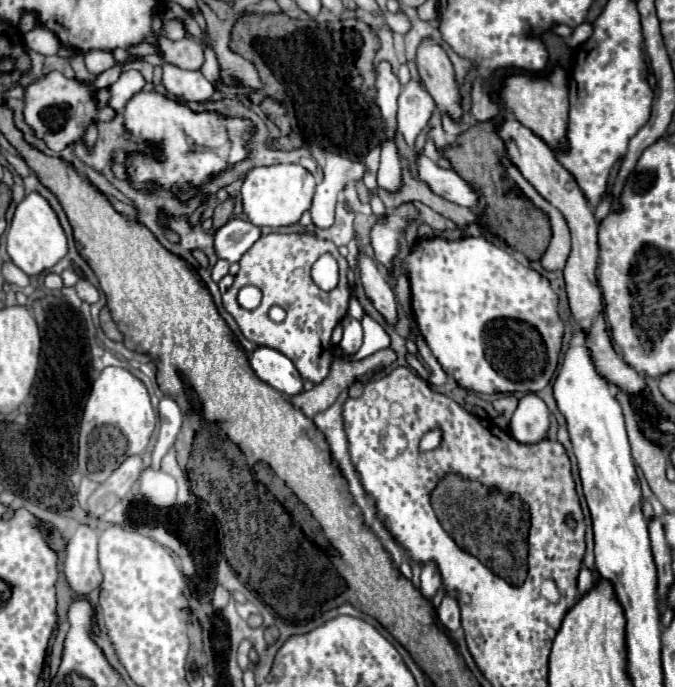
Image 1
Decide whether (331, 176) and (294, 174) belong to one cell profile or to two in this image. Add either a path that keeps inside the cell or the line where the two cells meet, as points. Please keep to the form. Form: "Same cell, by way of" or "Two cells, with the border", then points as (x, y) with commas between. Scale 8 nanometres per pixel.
Two cells, with the border (309, 210), (311, 208), (311, 203), (313, 200), (315, 187), (318, 183), (318, 178)

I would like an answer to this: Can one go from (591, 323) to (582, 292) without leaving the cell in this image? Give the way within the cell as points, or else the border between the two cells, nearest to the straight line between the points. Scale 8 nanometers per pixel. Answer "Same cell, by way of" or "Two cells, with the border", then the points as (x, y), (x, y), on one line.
Same cell, by way of (587, 308)

